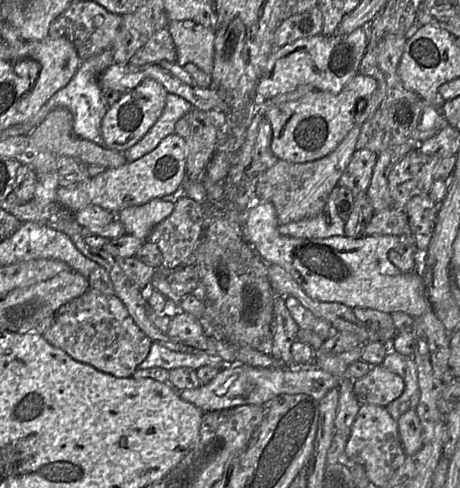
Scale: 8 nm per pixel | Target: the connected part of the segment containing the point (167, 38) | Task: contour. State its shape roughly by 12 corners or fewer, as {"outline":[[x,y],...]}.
{"outline":[[167,27],[157,31],[130,58],[132,65],[176,63]]}

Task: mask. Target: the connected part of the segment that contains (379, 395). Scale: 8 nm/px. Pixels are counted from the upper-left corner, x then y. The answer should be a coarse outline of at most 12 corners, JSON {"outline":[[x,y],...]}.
{"outline":[[377,365],[353,382],[361,405],[386,408],[404,380]]}

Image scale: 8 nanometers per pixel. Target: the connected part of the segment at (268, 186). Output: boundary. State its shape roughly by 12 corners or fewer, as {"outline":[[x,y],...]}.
{"outline":[[363,125],[334,151],[303,163],[278,160],[255,200],[279,226],[317,216],[337,187]]}

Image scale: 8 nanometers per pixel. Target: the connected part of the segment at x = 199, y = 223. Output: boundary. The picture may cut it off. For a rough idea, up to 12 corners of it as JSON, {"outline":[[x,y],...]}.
{"outline":[[184,196],[146,238],[163,269],[185,261],[204,234],[204,206]]}

